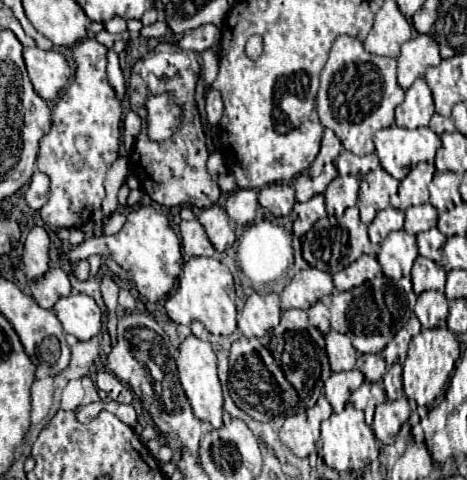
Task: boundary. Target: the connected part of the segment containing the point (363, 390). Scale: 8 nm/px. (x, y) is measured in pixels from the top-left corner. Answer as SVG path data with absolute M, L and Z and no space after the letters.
M363 381L363 385L357 391L353 391L353 395L351 395L349 401L353 403L353 407L361 409L365 413L365 421L371 423L375 407L385 401L385 389L381 387L381 383Z

